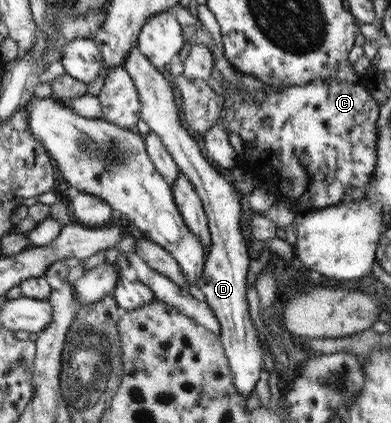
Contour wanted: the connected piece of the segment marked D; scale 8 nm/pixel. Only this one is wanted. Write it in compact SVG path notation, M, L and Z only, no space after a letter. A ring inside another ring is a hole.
M136 45L130 48L124 66L129 71L130 77L134 79L134 85L139 89L143 120L162 140L180 172L191 182L191 186L195 188L197 196L202 201L209 224L209 233L211 233L211 244L202 276L198 278L197 289L219 321L220 338L230 361L235 386L242 395L247 396L262 376L264 348L260 343L256 326L251 320L249 304L245 298L249 250L246 239L241 234L241 204L238 190L225 172L201 154L197 142L183 127L179 119L179 111L174 104L174 89L168 75L153 66Z

